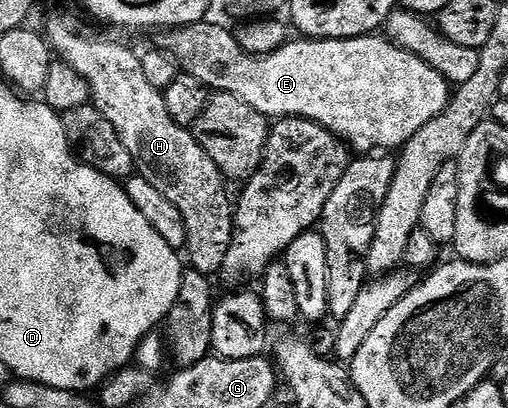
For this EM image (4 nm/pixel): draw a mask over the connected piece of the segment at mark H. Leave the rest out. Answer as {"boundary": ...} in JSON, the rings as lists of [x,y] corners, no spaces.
{"boundary":[[[52,17],[46,28],[48,44],[52,52],[59,60],[65,61],[88,84],[88,96],[91,104],[96,106],[110,123],[114,123],[114,131],[118,131],[118,139],[126,143],[126,151],[130,151],[135,172],[146,179],[146,183],[152,184],[155,189],[174,207],[178,209],[178,215],[182,217],[182,223],[186,225],[186,243],[183,252],[186,261],[193,269],[199,269],[201,273],[209,275],[219,274],[222,263],[226,263],[226,251],[230,251],[230,239],[234,231],[234,197],[228,194],[229,186],[222,175],[222,171],[206,151],[198,143],[191,129],[184,129],[174,119],[170,119],[170,111],[166,111],[166,99],[163,92],[154,88],[146,75],[142,75],[142,63],[138,53],[119,45],[116,41],[99,41],[96,37],[87,37],[80,33],[80,25],[72,17]]]}

